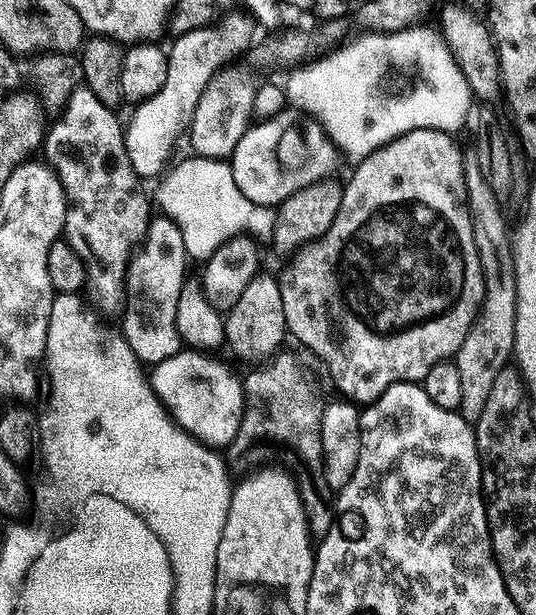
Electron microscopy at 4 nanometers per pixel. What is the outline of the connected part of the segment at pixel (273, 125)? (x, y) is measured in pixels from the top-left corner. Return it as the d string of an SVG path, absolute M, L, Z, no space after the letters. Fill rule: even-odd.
M292 110L279 112L268 120L253 123L238 138L238 146L234 146L230 157L232 173L236 188L250 198L255 204L279 206L283 200L290 198L303 188L311 188L323 181L336 168L338 149L323 130L316 130L312 136L312 156L308 153L308 144L296 125L297 113ZM284 140L288 140L288 149L284 152ZM284 156L285 164L280 159Z

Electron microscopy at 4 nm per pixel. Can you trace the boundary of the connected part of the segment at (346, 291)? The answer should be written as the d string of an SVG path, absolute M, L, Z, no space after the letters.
M419 128L413 132L402 134L397 140L392 140L388 144L382 145L381 148L376 148L364 160L359 161L355 165L356 168L352 172L352 177L348 180L348 185L344 184L340 193L340 205L338 206L338 214L334 214L334 222L330 222L330 226L324 234L319 236L317 240L311 240L302 248L297 248L295 252L291 253L290 260L292 265L285 270L284 273L279 273L278 279L280 282L280 293L282 294L282 310L284 311L284 322L289 333L292 332L321 360L322 363L328 367L328 376L336 383L336 388L341 397L346 400L351 400L357 406L367 406L376 400L391 384L406 384L409 382L423 381L425 374L430 370L430 366L434 366L443 360L452 360L455 357L457 350L462 346L462 342L466 338L466 334L470 330L470 326L474 322L474 318L478 314L478 310L482 304L484 297L484 275L482 274L482 264L478 258L478 252L474 246L474 236L472 230L472 223L468 214L468 204L464 201L464 161L466 159L465 153L460 153L458 145L452 141L453 137L446 132L439 132L438 130L430 130L429 128Z

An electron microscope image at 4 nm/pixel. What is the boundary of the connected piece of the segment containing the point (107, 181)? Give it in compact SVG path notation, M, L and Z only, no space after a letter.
M79 86L53 119L56 121L51 121L42 145L43 159L59 178L68 199L63 239L84 263L86 288L92 291L91 307L105 317L117 315L124 307L128 261L143 240L150 219L150 200L136 185L138 177L126 154L122 120L116 115L98 102L94 90Z

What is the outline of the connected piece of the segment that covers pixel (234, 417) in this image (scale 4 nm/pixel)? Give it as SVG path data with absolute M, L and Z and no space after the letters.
M189 348L181 349L170 358L164 359L162 362L153 365L150 372L149 384L155 391L161 404L168 411L169 416L183 428L184 431L195 437L211 448L223 448L222 446L236 440L239 435L241 414L244 413L244 389L241 379L230 374L225 366L208 358L205 353Z

